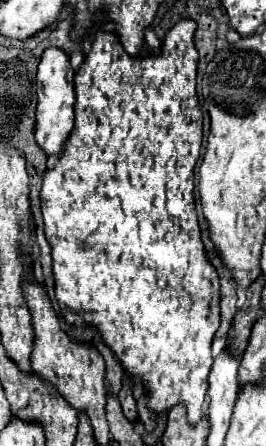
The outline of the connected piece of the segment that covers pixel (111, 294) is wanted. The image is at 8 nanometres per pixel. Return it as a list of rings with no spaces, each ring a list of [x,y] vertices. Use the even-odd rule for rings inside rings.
[[[181,19],[177,25],[173,25],[167,33],[165,39],[161,41],[159,53],[141,53],[137,57],[129,57],[125,53],[125,47],[121,45],[117,33],[111,31],[97,31],[93,37],[91,51],[85,55],[83,65],[73,71],[69,63],[69,55],[59,49],[59,47],[47,47],[41,55],[39,61],[39,71],[37,71],[37,127],[35,127],[35,139],[43,147],[47,155],[59,155],[61,147],[63,153],[57,157],[57,163],[51,169],[45,169],[43,173],[43,187],[41,187],[41,213],[45,221],[45,237],[51,245],[51,255],[53,255],[53,277],[55,277],[55,297],[59,301],[59,307],[71,325],[93,325],[101,331],[103,341],[113,349],[117,359],[121,361],[123,369],[127,373],[133,373],[145,381],[145,387],[151,395],[149,399],[149,409],[161,413],[177,403],[187,405],[187,417],[191,423],[197,423],[203,417],[203,403],[207,395],[207,375],[213,365],[213,355],[211,355],[211,341],[215,331],[219,329],[219,275],[215,267],[211,265],[207,257],[207,249],[201,239],[201,227],[197,219],[197,209],[195,209],[195,197],[193,197],[193,169],[199,159],[199,149],[201,149],[201,109],[199,109],[199,99],[195,93],[195,75],[197,75],[197,59],[199,53],[195,49],[195,29],[197,23],[191,19]]]

